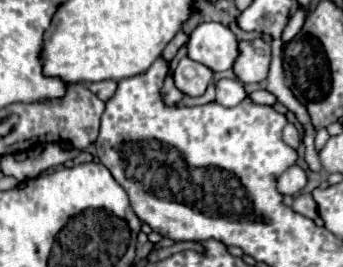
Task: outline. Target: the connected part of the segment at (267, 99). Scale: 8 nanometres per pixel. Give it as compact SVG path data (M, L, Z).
M264 89L250 93L250 99L252 99L252 103L258 103L258 105L274 105L276 103L276 97Z

